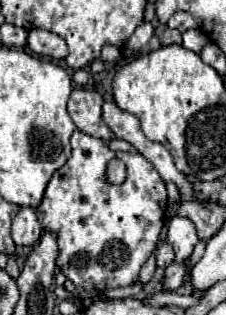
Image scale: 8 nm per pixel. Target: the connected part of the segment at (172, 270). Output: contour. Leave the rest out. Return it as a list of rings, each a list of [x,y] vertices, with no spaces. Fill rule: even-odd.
[[[172,262],[166,270],[164,270],[164,278],[162,278],[162,286],[170,292],[178,290],[182,286],[182,280],[184,280],[184,272],[186,272],[186,264],[184,266],[176,266],[176,262]]]

